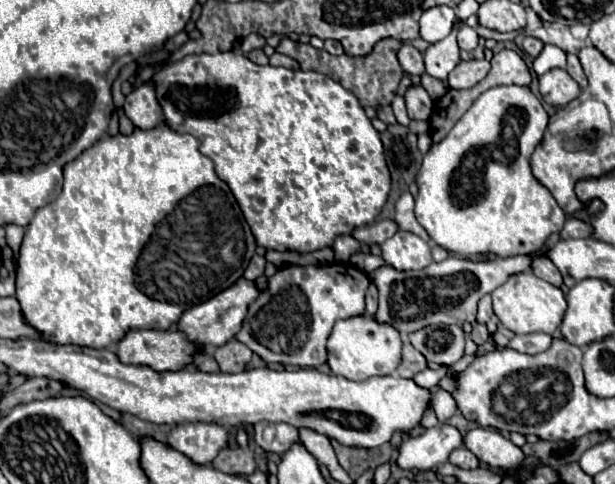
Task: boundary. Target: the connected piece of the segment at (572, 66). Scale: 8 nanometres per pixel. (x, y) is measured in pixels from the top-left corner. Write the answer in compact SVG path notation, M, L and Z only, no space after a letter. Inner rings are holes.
M567 54L567 72L569 72L569 76L571 76L581 88L587 86L587 76L585 76L585 72L583 72L583 68L581 68L581 62L579 62L579 58L577 58L575 54Z

